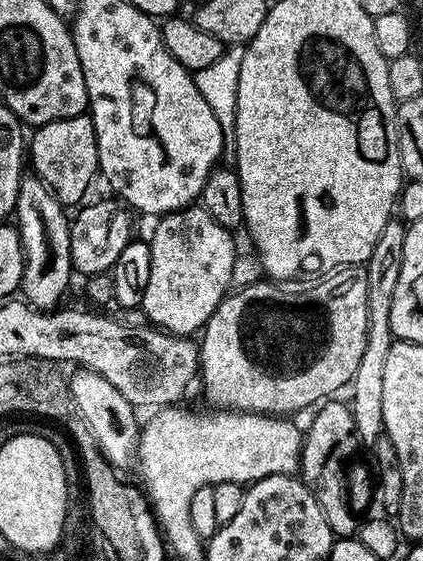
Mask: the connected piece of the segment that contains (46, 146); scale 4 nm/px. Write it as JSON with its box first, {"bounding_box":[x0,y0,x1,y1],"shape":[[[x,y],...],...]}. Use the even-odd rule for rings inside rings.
{"bounding_box":[26,113,100,205],"shape":[[[85,113],[62,121],[50,121],[35,128],[31,132],[26,155],[30,160],[31,170],[51,189],[61,205],[83,204],[86,199],[84,194],[87,193],[92,178],[97,178],[100,165],[98,141],[91,114]]]}

